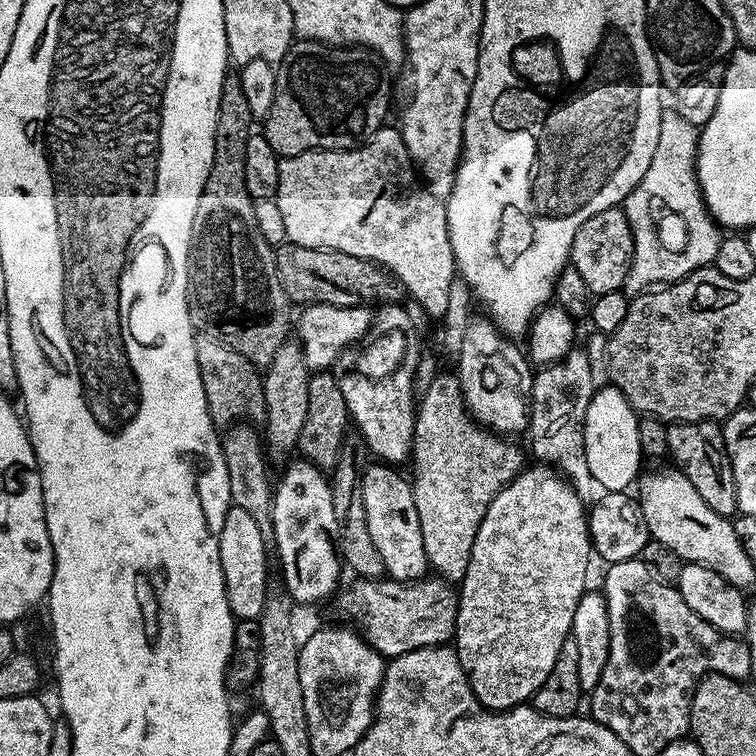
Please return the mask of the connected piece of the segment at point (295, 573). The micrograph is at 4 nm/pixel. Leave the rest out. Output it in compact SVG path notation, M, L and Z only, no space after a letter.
M296 458L296 461L280 476L280 485L275 485L272 494L272 520L274 530L274 552L280 555L280 570L284 574L282 583L288 589L293 601L300 604L316 604L324 600L332 591L337 591L336 583L342 573L340 551L336 545L338 522L334 518L334 498L329 477L318 466L308 460Z

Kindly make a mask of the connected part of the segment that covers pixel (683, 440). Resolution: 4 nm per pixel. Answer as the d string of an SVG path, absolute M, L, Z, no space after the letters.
M699 420L698 422L686 422L674 424L668 430L668 456L671 463L679 468L694 490L714 510L714 514L722 514L729 518L735 517L738 512L738 494L734 486L734 470L726 450L724 441L724 429L717 421Z

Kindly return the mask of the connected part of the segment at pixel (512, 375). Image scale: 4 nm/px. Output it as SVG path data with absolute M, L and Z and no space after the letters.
M474 318L466 326L466 336L463 339L461 356L458 363L458 375L460 389L464 395L464 401L475 418L477 424L497 434L512 434L508 432L520 432L529 427L532 415L532 378L533 365L526 355L525 349L519 348L515 339L509 338L492 323L491 319Z

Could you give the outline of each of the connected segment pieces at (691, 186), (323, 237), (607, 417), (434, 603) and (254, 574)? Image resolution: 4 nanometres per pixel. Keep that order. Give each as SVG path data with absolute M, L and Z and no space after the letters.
M668 106L661 111L658 146L654 149L654 158L650 158L650 167L646 169L646 174L642 174L642 182L634 186L632 193L624 199L622 207L632 227L634 238L632 265L627 278L624 279L623 291L625 293L639 294L653 286L667 286L677 280L683 280L694 270L709 267L718 254L722 229L709 214L700 193L700 184L696 180L698 128L694 124L683 124L682 114L678 114L675 107Z
M381 126L373 136L365 140L363 144L357 144L355 148L344 148L341 152L338 150L310 150L302 154L283 157L278 166L278 190L274 198L278 202L278 211L281 212L284 225L286 225L287 243L306 246L307 248L325 248L342 254L354 254L354 258L372 260L375 264L379 264L381 268L391 272L400 281L406 289L407 295L409 292L420 303L420 308L426 315L442 318L450 303L450 282L457 279L458 276L454 250L450 246L448 210L445 201L441 197L435 196L433 192L429 192L422 183L410 154L406 150L399 127L388 127Z
M611 386L597 387L584 419L584 449L588 455L590 474L604 492L623 492L631 489L641 475L642 453L638 442L638 413L622 394Z
M435 574L411 582L391 578L356 578L353 581L344 593L339 593L340 608L357 620L355 623L364 639L381 656L391 658L406 654L410 650L448 644L455 637L460 597L449 581L441 580Z
M235 506L229 508L226 522L222 522L220 557L222 574L226 582L226 598L236 620L259 620L264 612L266 594L270 587L268 553L270 556L270 548L263 544L261 531L258 530L253 516Z

